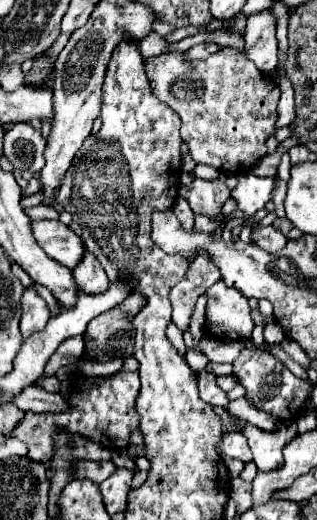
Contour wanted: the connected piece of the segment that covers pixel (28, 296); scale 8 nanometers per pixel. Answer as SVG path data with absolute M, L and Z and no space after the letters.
M33 286L23 290L21 310L23 310L23 316L21 316L21 334L23 334L23 338L29 338L33 332L43 330L47 320L51 318L51 312L49 312L45 300L35 292Z

